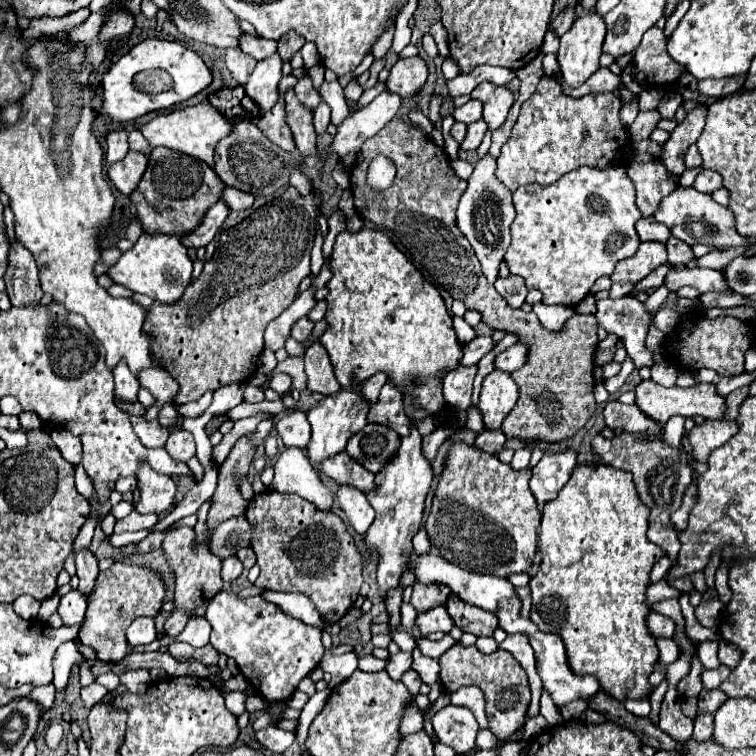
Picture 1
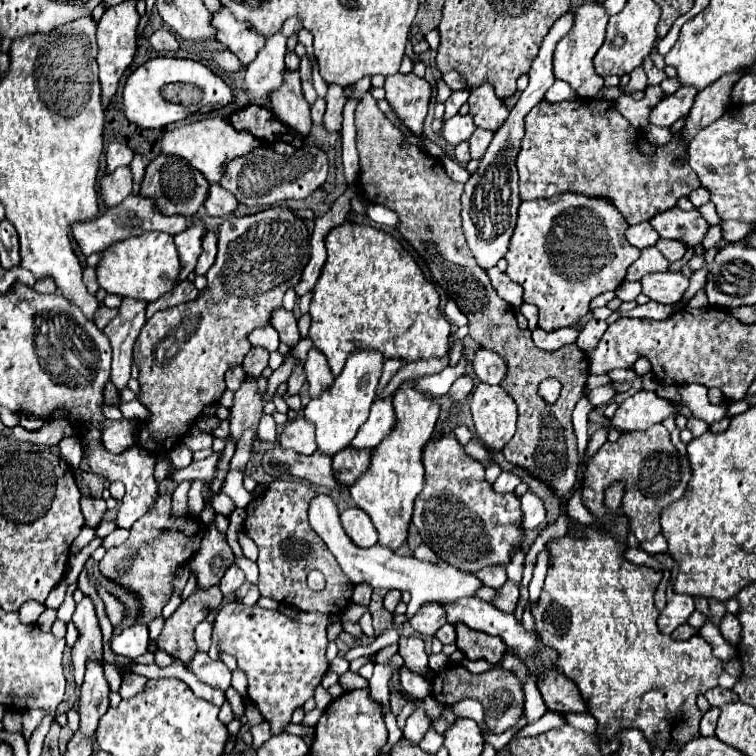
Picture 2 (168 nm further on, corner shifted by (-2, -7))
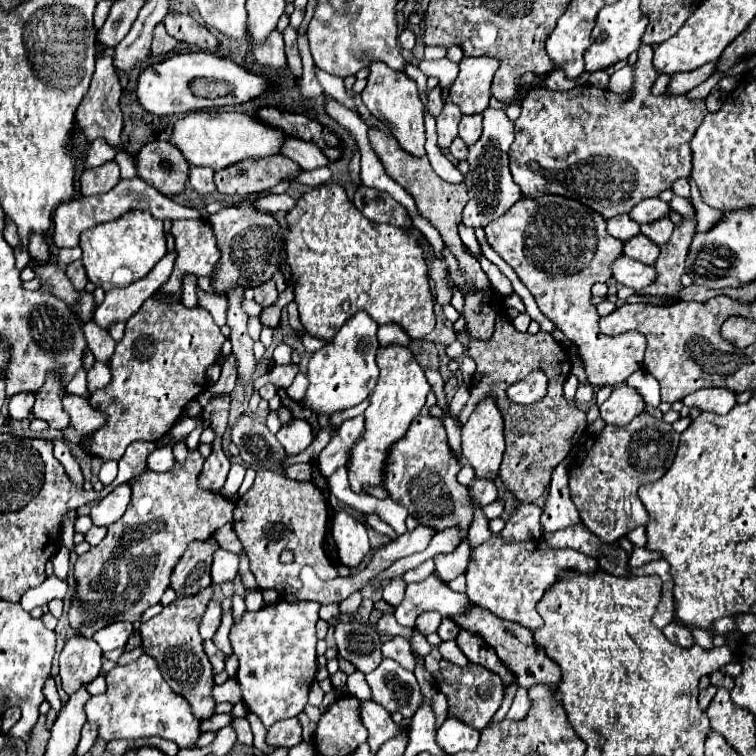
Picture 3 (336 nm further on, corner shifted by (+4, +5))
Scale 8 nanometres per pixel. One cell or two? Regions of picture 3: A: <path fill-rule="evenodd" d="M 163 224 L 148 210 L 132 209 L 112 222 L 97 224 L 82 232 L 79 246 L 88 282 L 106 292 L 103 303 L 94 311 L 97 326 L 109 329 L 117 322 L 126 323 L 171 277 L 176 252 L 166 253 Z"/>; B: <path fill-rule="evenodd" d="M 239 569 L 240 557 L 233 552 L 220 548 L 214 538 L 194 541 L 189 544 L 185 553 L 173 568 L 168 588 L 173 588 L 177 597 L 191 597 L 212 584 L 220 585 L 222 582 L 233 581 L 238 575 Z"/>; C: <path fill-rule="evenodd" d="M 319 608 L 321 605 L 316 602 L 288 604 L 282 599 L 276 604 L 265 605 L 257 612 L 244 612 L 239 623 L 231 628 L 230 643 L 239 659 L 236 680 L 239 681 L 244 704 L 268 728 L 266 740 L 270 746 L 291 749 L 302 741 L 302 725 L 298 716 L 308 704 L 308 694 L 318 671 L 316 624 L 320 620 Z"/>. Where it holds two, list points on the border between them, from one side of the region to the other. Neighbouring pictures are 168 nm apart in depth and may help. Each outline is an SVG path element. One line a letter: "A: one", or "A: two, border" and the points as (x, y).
A: two, border (166, 253), (141, 279), (125, 287), (113, 287), (106, 292)
B: two, border (219, 548), (217, 547), (214, 550), (211, 557), (209, 573), (212, 583)
C: two, border (297, 717), (279, 719), (268, 728)

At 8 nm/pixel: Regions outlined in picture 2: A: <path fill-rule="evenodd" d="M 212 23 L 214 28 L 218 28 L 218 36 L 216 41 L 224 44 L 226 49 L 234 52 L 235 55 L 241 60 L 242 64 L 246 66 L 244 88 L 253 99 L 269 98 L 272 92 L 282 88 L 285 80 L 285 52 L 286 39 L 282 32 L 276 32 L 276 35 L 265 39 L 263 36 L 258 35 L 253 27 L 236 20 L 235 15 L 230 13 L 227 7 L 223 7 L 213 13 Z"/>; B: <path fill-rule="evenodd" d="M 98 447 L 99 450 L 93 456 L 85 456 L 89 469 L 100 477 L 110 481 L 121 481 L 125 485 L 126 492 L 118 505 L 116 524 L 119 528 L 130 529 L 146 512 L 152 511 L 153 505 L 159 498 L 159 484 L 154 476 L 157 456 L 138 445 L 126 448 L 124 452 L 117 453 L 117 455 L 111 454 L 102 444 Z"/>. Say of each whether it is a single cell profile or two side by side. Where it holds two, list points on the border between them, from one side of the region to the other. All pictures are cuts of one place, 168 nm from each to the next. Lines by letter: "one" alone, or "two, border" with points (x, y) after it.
A: two, border (266, 39), (256, 57), (246, 66)
B: one

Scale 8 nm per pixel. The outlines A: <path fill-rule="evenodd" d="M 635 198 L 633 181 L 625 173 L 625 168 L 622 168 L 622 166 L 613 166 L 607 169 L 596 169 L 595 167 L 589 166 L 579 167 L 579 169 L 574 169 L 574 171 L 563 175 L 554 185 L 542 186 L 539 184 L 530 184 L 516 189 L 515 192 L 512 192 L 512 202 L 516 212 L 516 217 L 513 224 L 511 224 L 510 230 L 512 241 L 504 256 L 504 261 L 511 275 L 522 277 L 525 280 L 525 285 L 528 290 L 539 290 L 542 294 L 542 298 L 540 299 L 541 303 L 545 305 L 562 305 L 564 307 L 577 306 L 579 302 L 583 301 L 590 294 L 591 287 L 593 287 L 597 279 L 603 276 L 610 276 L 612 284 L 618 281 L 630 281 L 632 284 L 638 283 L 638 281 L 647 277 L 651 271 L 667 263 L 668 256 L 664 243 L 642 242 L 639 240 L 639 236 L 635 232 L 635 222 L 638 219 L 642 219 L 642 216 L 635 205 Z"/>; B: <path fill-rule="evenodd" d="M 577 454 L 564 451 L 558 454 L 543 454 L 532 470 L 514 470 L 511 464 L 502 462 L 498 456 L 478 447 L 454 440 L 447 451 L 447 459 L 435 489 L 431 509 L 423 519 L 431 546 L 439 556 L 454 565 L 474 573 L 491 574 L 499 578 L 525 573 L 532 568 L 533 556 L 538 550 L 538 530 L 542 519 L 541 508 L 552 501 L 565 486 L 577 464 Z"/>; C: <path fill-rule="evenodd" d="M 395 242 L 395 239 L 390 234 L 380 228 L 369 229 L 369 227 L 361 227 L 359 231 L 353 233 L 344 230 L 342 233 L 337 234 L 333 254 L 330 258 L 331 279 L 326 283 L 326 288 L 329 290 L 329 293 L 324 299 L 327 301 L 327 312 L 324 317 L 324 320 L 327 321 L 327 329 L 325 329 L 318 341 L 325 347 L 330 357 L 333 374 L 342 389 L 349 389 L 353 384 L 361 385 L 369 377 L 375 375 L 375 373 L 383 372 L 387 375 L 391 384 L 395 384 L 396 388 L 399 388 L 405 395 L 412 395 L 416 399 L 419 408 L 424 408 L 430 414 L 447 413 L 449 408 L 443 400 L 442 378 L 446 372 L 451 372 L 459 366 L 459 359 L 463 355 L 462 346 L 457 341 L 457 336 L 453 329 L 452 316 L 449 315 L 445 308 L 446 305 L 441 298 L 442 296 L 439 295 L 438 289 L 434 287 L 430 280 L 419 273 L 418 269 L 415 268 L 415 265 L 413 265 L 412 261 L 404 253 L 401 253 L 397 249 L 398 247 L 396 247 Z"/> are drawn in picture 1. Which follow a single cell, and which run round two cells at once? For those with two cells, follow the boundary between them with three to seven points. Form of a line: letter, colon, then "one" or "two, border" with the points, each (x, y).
A: two, border (642, 242), (631, 256), (623, 258), (614, 267), (610, 276)
B: two, border (532, 470), (528, 480), (528, 489), (540, 509)
C: one

